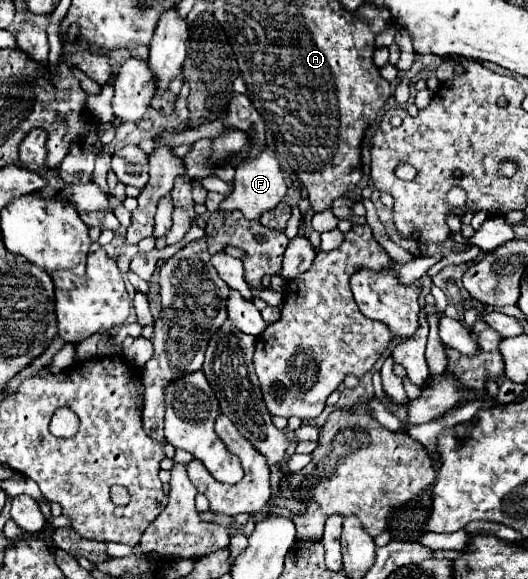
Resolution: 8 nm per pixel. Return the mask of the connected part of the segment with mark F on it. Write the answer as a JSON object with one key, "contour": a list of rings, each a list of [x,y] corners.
{"contour":[[[266,148],[256,158],[246,158],[236,166],[234,178],[234,192],[220,204],[220,210],[240,210],[248,220],[260,220],[264,212],[274,210],[286,196],[286,182],[278,164],[276,154]]]}

